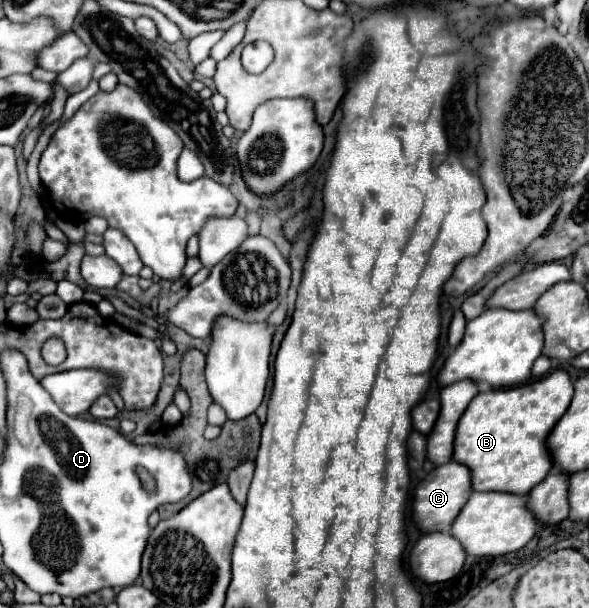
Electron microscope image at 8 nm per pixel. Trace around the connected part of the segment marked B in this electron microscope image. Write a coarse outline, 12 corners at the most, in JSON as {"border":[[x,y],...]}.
{"border":[[555,370],[479,392],[453,460],[473,490],[525,496],[573,386]]}

